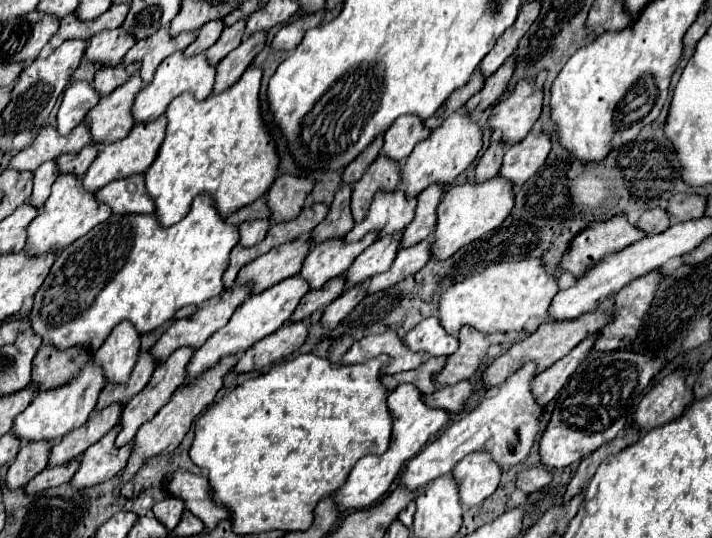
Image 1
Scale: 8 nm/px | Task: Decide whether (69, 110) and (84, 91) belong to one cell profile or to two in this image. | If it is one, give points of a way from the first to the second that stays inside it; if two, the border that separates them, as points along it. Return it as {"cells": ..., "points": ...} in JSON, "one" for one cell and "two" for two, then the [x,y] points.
{"cells":"one","points":[[74,98]]}

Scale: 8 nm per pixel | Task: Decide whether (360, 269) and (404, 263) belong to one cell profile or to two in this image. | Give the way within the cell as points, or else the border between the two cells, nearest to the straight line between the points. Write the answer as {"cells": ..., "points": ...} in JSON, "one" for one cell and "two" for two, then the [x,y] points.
{"cells":"two","points":[[367,283],[374,275],[385,273],[390,269],[401,248]]}

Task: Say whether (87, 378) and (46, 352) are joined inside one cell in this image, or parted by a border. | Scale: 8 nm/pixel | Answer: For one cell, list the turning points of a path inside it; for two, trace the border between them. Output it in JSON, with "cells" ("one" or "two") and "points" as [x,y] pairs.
{"cells":"two","points":[[52,389],[65,385],[70,379],[75,378],[92,357]]}

